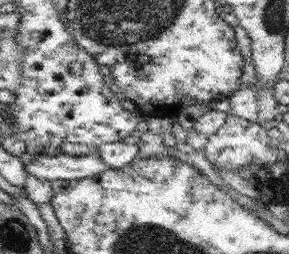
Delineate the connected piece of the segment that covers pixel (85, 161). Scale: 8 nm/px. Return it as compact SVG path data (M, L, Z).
M63 152L55 156L39 153L31 160L32 163L25 167L28 174L50 182L56 179L85 179L108 169L98 153L75 156Z

